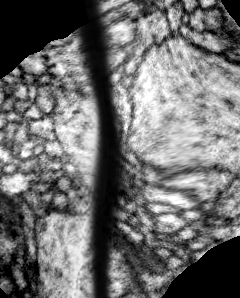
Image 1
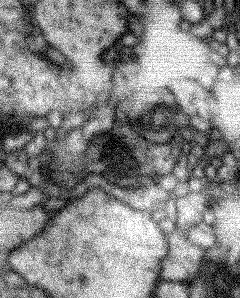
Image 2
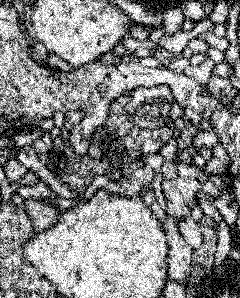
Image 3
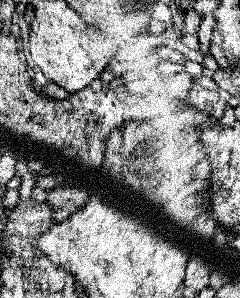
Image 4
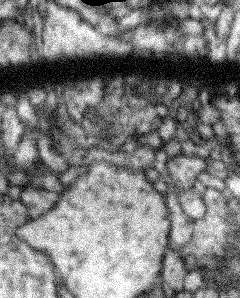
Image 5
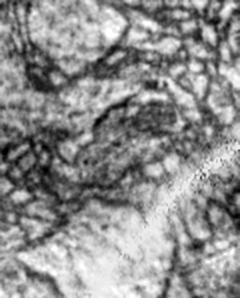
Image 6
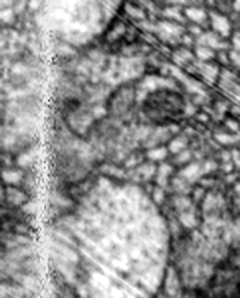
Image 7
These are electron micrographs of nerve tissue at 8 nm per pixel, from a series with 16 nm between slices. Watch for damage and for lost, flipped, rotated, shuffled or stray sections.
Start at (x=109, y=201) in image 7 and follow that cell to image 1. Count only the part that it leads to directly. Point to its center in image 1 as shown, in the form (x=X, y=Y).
(x=201, y=100)

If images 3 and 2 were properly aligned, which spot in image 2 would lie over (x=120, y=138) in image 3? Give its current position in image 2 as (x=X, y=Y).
(x=127, y=148)

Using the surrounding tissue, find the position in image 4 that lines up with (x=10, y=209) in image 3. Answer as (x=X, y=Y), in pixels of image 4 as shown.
(x=28, y=204)

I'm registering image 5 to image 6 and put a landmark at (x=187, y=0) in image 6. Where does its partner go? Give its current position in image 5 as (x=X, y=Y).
(x=197, y=10)

